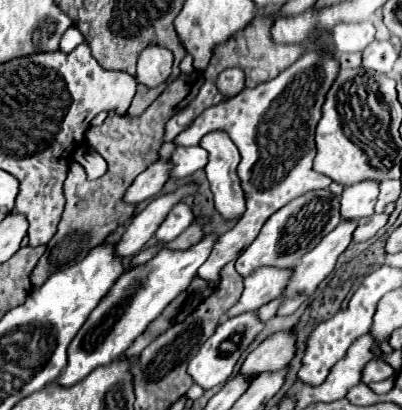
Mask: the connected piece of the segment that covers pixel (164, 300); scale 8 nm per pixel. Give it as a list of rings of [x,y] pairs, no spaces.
[[[207,234],[199,244],[191,246],[189,250],[161,250],[151,262],[125,272],[113,284],[101,304],[91,312],[89,320],[81,326],[81,332],[77,332],[77,336],[73,338],[73,344],[69,344],[69,360],[61,376],[57,378],[57,384],[69,388],[91,374],[95,368],[107,366],[117,360],[119,354],[125,352],[133,344],[133,340],[143,334],[147,326],[165,310],[165,306],[189,288],[199,266],[207,260],[213,244],[215,236]]]

